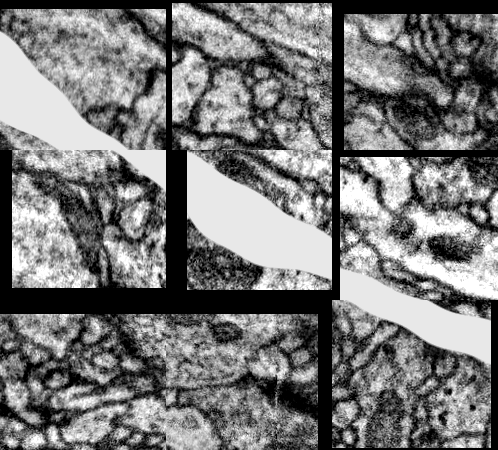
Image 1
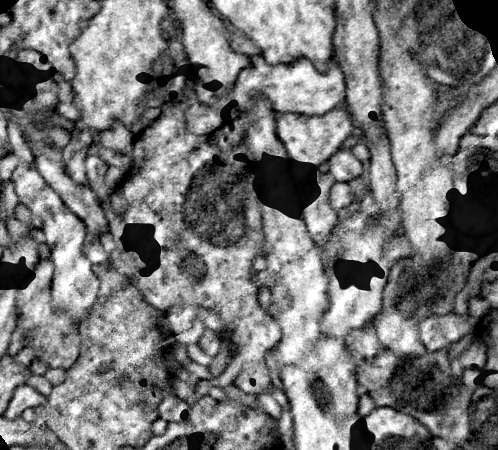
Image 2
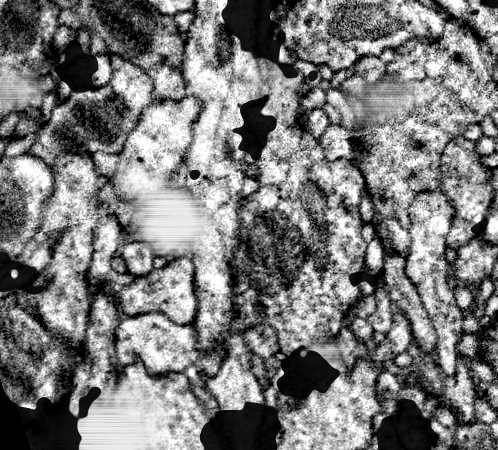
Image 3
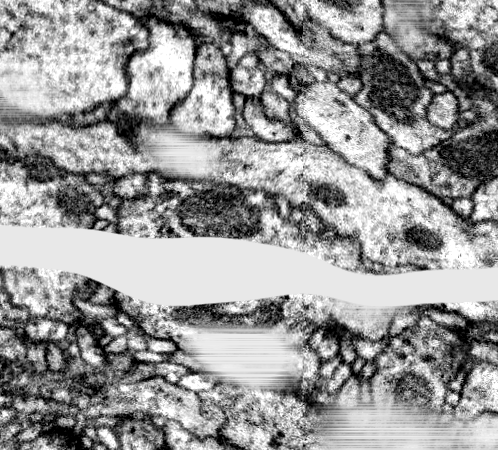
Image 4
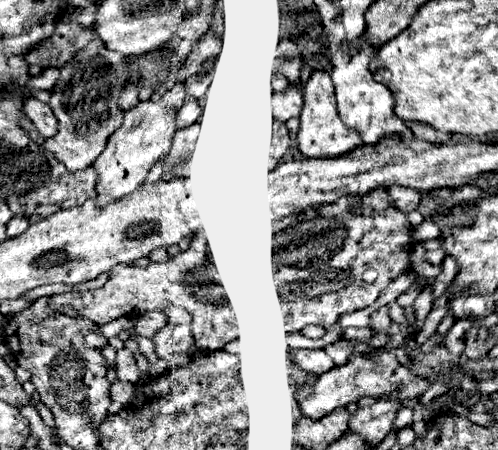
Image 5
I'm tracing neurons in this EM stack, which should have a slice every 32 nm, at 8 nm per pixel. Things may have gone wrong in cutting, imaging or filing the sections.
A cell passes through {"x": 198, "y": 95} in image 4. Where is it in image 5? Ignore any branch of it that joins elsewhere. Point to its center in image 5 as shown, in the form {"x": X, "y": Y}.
{"x": 321, "y": 132}

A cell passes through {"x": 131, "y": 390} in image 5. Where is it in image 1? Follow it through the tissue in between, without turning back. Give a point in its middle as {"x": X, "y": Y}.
{"x": 343, "y": 413}

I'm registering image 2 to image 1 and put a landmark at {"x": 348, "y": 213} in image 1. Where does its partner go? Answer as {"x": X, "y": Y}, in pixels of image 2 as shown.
{"x": 291, "y": 296}

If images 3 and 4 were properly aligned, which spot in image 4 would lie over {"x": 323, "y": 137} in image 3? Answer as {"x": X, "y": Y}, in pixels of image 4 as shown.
{"x": 310, "y": 347}

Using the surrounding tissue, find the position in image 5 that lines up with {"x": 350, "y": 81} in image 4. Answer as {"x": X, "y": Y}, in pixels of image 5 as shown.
{"x": 127, "y": 99}

